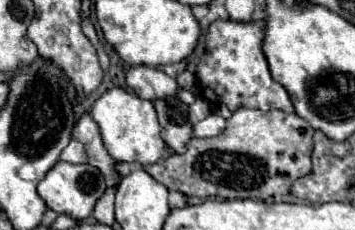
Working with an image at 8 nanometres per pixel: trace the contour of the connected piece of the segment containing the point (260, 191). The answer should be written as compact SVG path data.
M239 108L227 120L223 134L215 138L191 138L187 142L187 152L171 154L145 170L165 184L167 190L177 190L185 196L267 200L289 194L291 182L311 172L313 132L311 124L297 114Z

